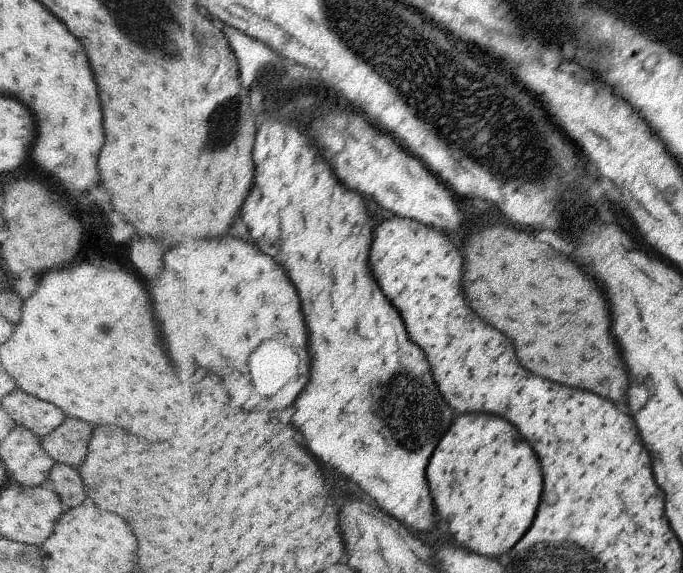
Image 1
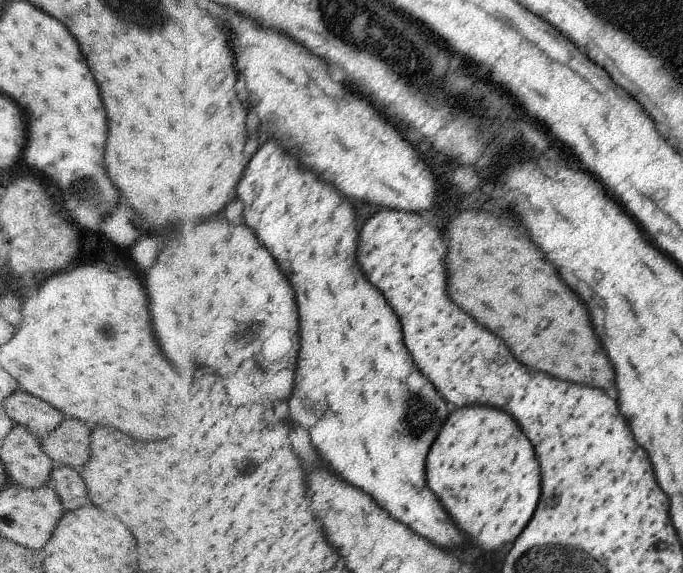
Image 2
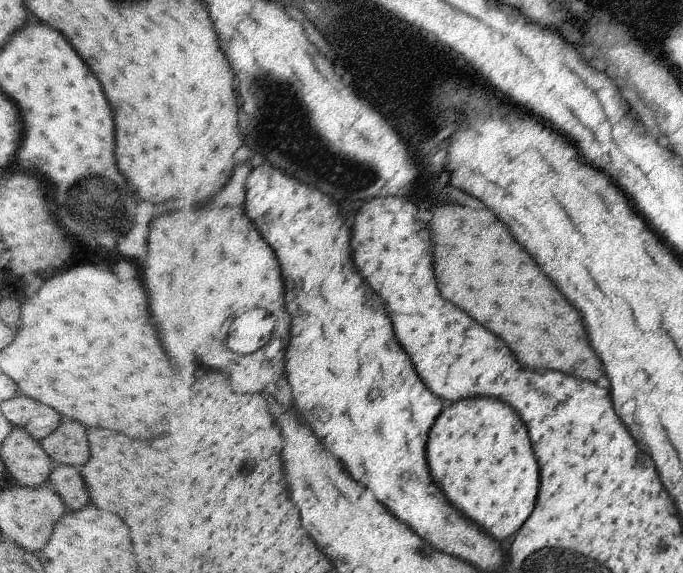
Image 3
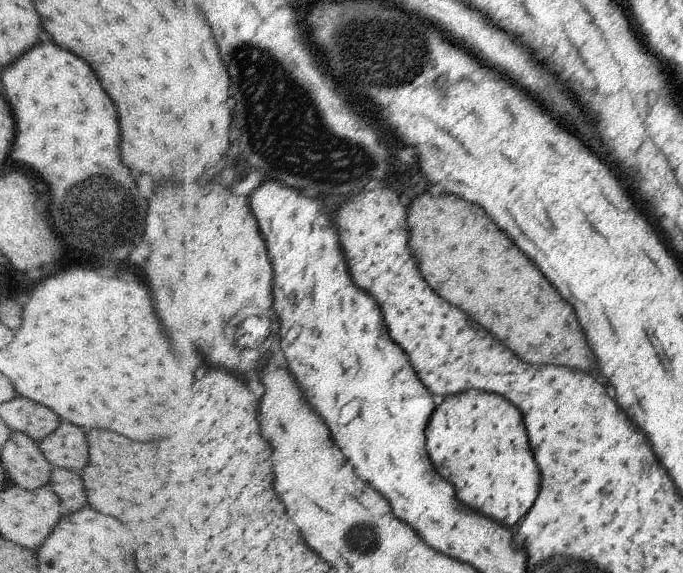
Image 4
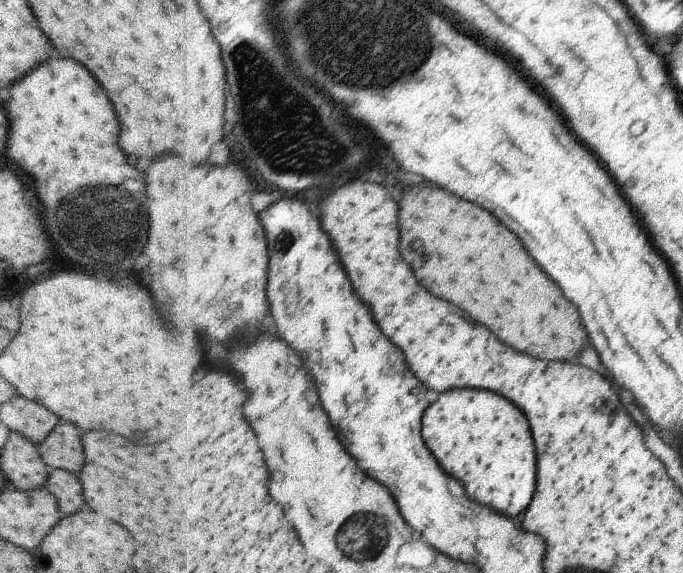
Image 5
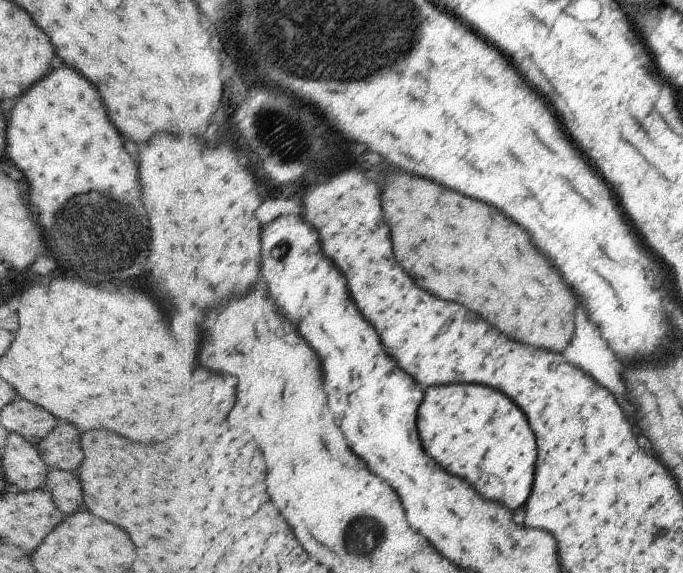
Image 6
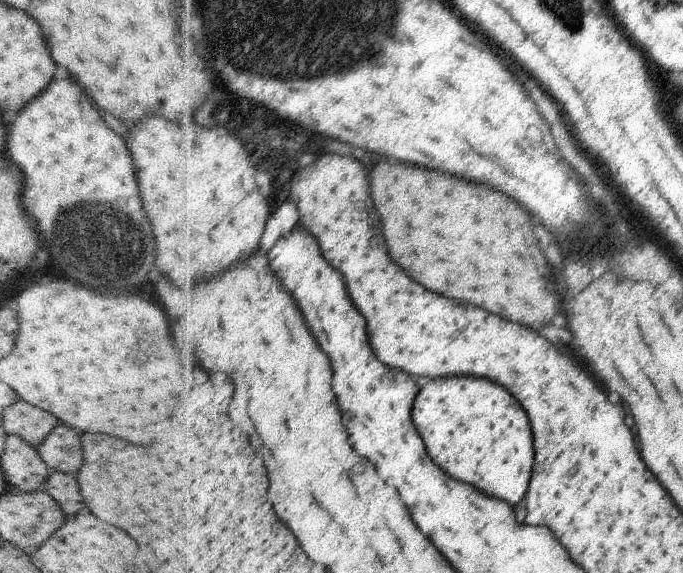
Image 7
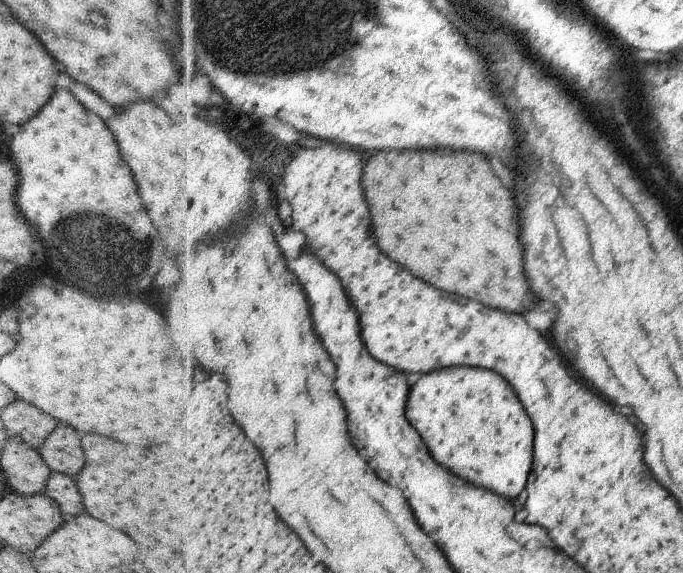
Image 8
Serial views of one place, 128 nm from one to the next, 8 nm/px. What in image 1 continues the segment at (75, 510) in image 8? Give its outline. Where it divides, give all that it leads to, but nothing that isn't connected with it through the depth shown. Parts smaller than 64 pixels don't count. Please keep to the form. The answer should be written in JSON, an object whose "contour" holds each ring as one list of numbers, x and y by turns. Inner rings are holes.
{"contour":[[54,463,50,474,46,480,45,486,50,486,51,489,60,497,63,506,66,510,76,508,86,500,86,492,84,492,83,478,79,469,64,463]]}

